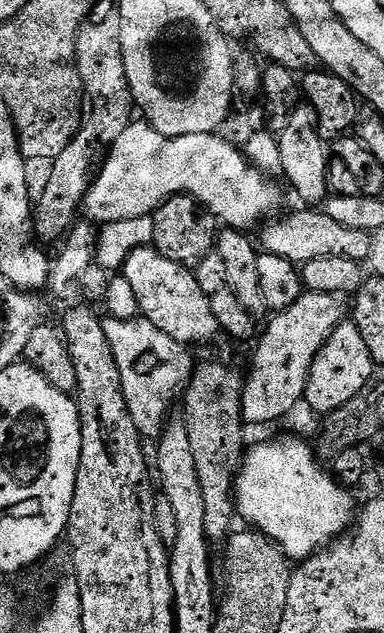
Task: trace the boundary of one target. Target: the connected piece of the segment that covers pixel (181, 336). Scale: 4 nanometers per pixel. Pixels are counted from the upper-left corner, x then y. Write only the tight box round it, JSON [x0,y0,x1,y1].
[123,246,222,346]

